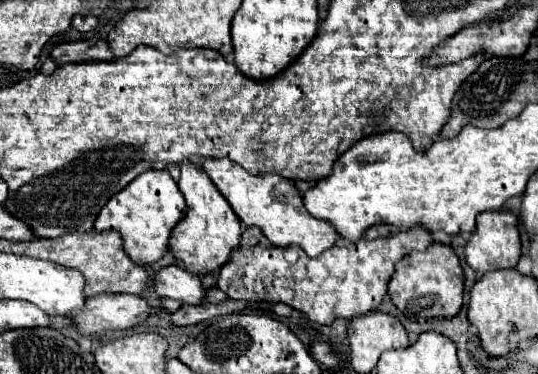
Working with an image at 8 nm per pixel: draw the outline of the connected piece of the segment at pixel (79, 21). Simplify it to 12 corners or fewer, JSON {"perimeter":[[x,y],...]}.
{"perimeter":[[74,16],[72,28],[94,30],[100,24],[96,16]]}

